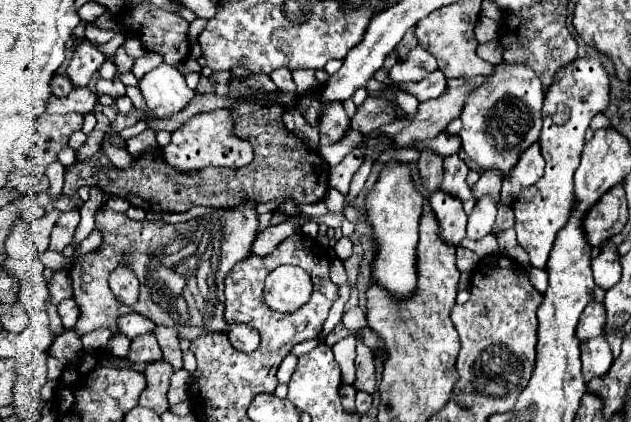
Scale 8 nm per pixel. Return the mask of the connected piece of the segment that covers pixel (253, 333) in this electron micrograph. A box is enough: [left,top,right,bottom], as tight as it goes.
[71,200,259,352]

